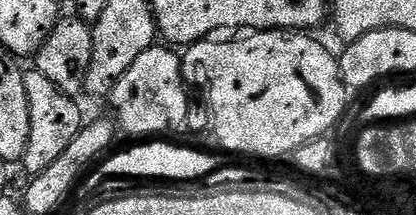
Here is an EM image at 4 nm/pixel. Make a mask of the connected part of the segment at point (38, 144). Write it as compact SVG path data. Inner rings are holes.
M31 67L31 70L28 68L23 77L29 107L29 137L21 167L27 175L34 175L61 159L61 154L68 149L69 143L73 143L73 139L77 139L83 129L85 118L79 110L80 102L58 89L38 67Z

